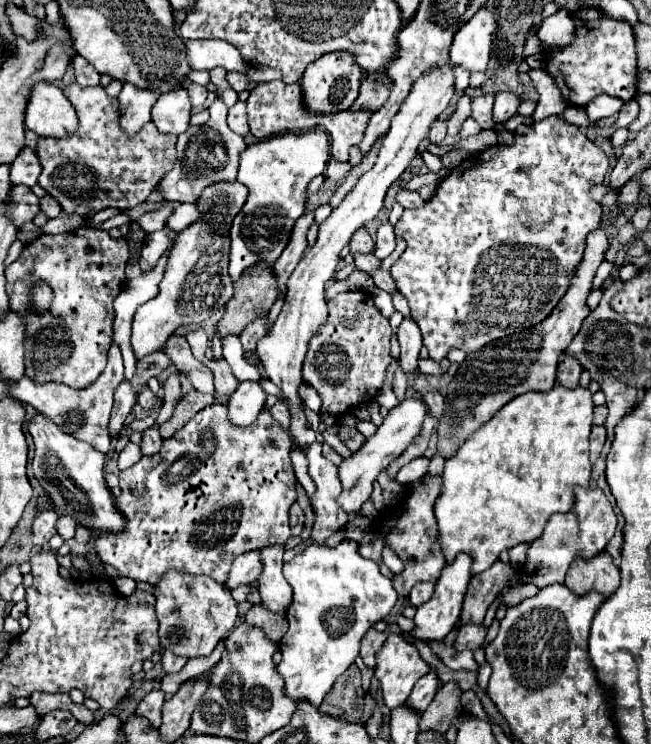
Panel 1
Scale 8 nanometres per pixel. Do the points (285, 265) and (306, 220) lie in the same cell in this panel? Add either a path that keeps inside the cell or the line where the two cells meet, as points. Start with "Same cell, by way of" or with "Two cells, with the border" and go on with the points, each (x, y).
Same cell, by way of (297, 245)

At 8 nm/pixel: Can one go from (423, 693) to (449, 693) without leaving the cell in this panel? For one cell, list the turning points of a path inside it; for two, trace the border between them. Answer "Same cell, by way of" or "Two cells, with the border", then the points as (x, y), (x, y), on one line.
Two cells, with the border (421, 713), (429, 707), (441, 685)

